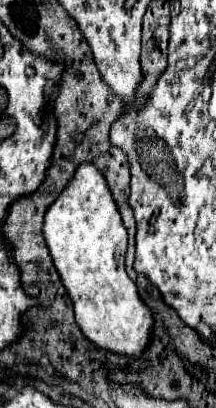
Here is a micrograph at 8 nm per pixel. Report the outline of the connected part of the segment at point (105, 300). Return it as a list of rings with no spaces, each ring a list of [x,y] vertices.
[[[79,165],[75,177],[69,181],[69,185],[63,189],[59,199],[47,209],[45,213],[45,225],[43,225],[45,241],[51,251],[51,257],[55,261],[55,267],[63,279],[65,289],[69,291],[69,297],[75,307],[75,321],[83,329],[83,335],[95,343],[97,347],[127,355],[133,359],[141,359],[143,351],[151,343],[153,337],[153,315],[149,307],[139,299],[137,285],[129,279],[125,271],[125,251],[127,251],[127,229],[121,221],[119,209],[111,197],[111,191],[107,187],[105,177],[97,171],[97,167]]]

